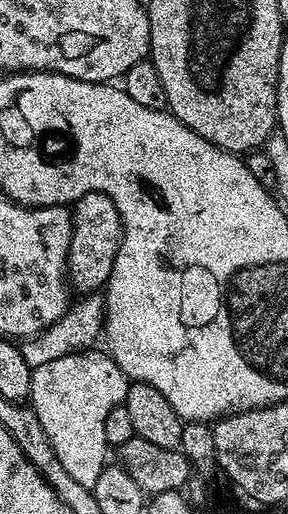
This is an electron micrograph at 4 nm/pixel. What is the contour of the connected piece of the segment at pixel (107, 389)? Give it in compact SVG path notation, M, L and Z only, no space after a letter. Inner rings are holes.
M99 348L78 350L76 354L60 356L57 360L49 360L45 364L34 367L31 372L29 397L29 405L37 414L38 420L41 420L45 434L53 450L57 452L62 467L73 476L73 480L77 480L78 484L92 491L97 484L97 476L101 476L104 467L109 464L109 458L107 458L109 447L105 440L105 419L109 416L109 412L113 412L113 408L126 403L129 385L129 379L121 372L121 368L117 368L110 353L100 350Z

